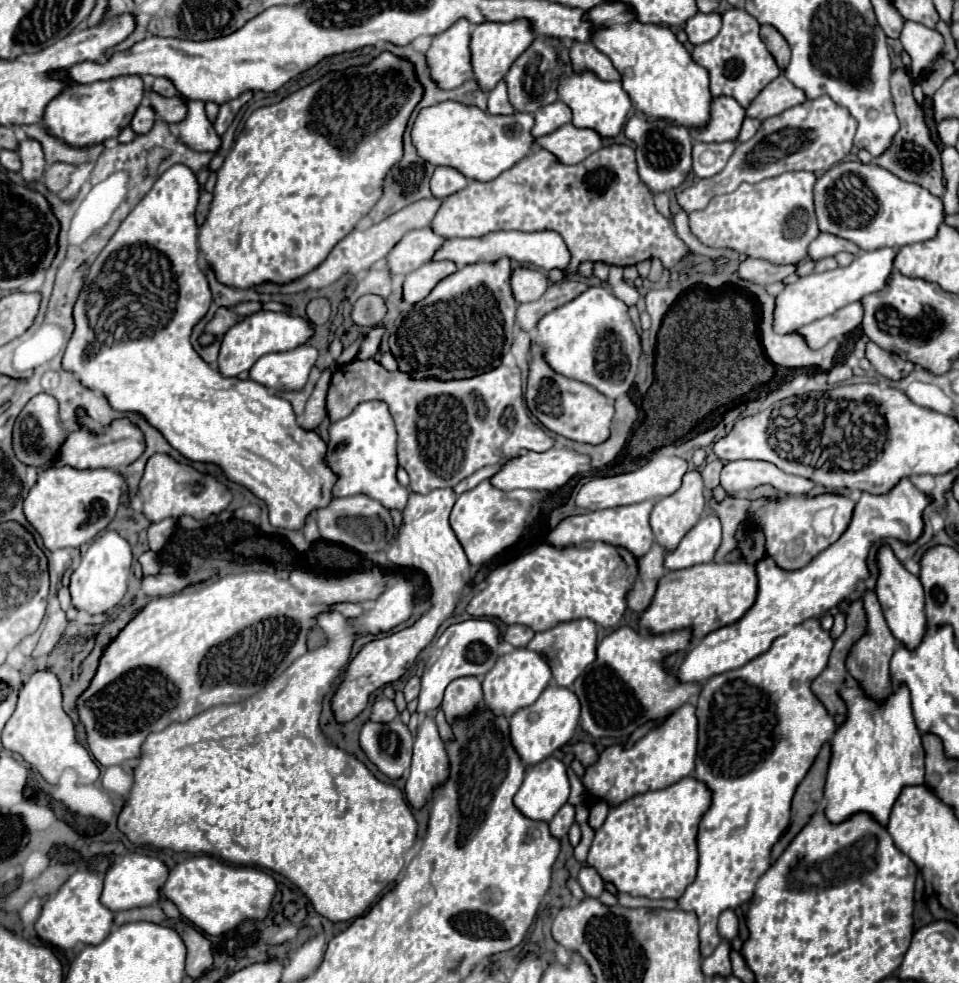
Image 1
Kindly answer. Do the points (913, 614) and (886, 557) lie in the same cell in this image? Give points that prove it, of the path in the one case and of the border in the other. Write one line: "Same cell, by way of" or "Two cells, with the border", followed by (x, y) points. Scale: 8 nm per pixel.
Same cell, by way of (909, 612), (892, 580)

